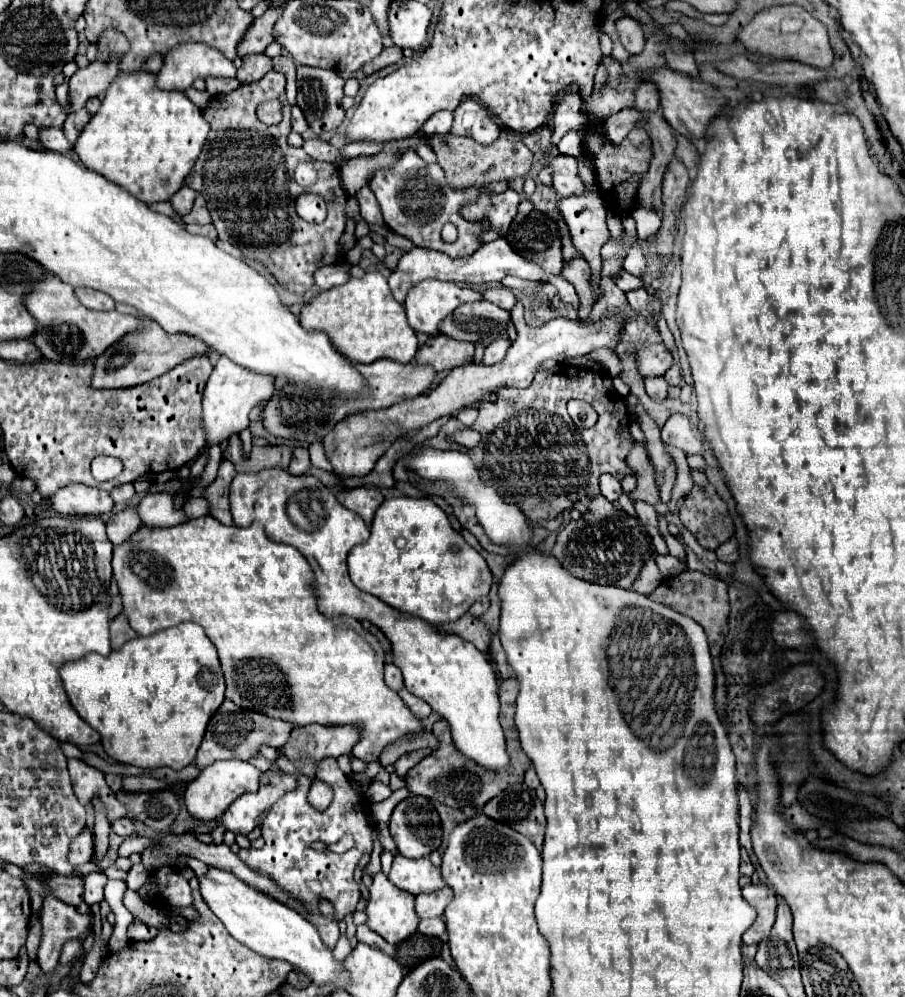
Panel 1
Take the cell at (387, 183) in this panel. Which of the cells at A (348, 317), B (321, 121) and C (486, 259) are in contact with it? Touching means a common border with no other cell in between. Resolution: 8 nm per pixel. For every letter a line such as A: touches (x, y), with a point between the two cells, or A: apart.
A: apart
B: apart
C: touches (446, 254)

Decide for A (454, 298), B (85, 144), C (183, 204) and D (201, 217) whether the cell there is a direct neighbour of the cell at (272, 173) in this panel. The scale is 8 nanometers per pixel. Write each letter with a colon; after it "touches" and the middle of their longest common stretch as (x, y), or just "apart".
A: apart
B: touches (202, 145)
C: touches (191, 187)
D: touches (206, 206)

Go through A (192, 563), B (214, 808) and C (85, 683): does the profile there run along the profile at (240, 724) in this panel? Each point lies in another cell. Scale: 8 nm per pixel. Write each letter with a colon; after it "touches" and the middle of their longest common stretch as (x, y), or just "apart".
A: touches (260, 712)
B: touches (224, 759)
C: touches (205, 730)

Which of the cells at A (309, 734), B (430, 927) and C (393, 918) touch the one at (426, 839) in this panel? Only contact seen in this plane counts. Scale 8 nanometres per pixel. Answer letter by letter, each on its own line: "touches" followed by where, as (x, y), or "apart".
A: apart
B: apart
C: apart

